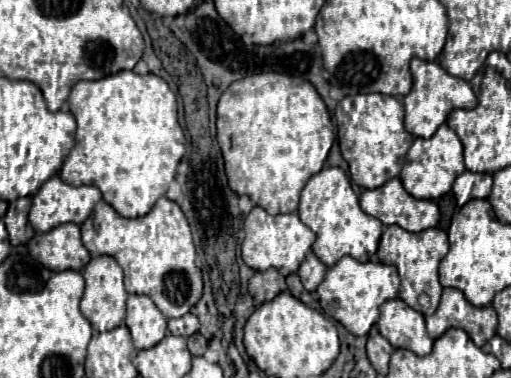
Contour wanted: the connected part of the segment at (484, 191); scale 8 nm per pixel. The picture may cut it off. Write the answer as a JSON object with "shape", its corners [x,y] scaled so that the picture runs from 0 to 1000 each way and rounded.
{"shape":[[[908,452],[888,479],[885,505],[888,505],[888,521],[892,521],[896,542],[908,542],[920,526],[951,526],[963,505],[963,463]]]}

